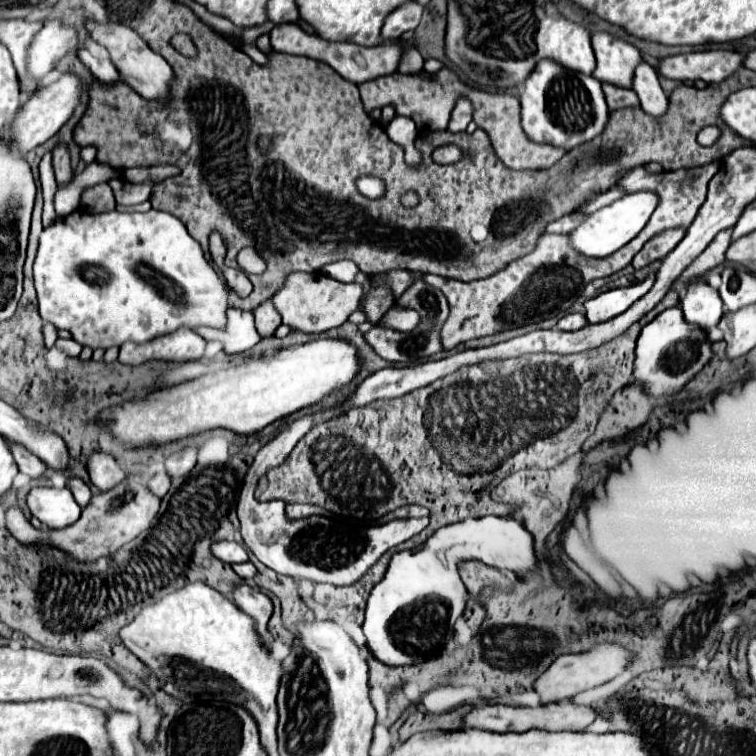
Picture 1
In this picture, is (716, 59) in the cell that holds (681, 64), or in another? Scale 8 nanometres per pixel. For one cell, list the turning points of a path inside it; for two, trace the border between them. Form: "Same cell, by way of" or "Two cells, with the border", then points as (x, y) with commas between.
Same cell, by way of (690, 68)

